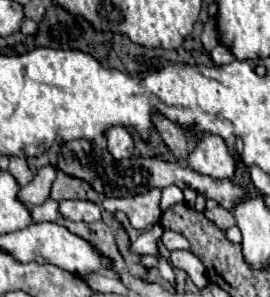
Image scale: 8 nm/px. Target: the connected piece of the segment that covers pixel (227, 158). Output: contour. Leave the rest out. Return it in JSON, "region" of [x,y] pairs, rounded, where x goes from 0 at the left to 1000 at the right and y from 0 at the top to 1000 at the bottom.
{"region":[[[763,451],[719,512],[696,525],[696,552],[733,586],[763,586],[793,606],[867,599],[867,532],[852,525],[830,471],[815,458]]]}

